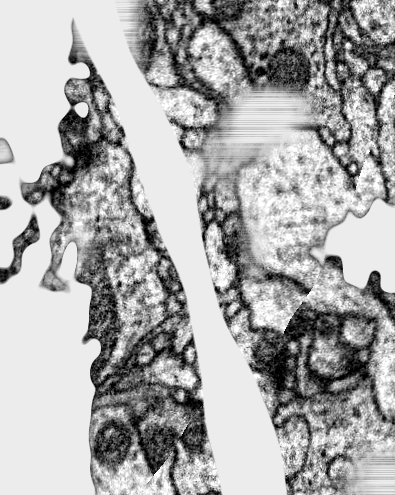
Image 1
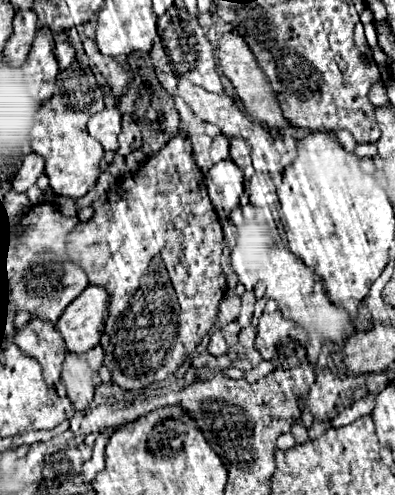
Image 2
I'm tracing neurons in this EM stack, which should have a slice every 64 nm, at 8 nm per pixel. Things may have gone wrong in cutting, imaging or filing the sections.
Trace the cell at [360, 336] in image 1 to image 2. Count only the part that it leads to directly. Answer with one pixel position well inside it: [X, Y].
[371, 352]

